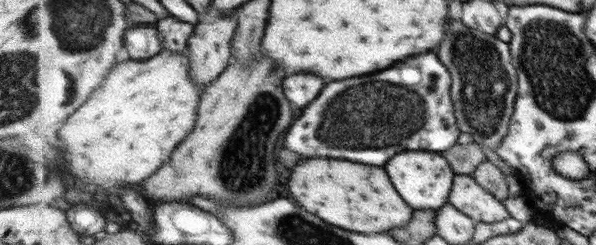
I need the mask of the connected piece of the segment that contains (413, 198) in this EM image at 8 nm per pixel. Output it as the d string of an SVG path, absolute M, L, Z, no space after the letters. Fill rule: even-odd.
M425 151L401 153L401 155L393 157L393 161L389 161L389 165L385 165L385 169L389 169L389 175L393 177L393 183L397 185L397 191L415 209L441 209L449 202L457 174L449 160L443 157L443 154L429 151L427 153Z

